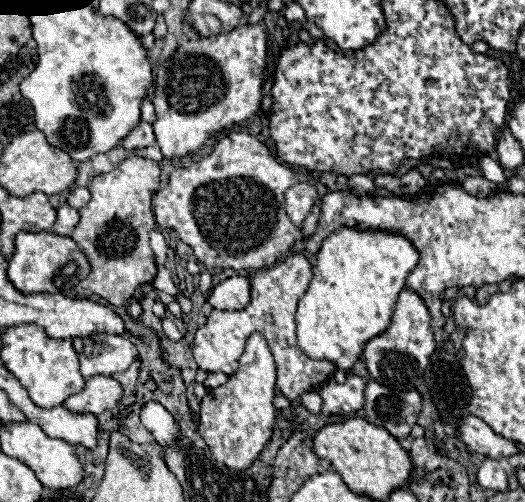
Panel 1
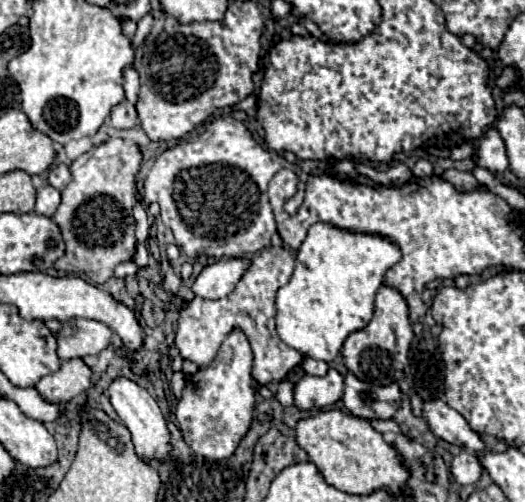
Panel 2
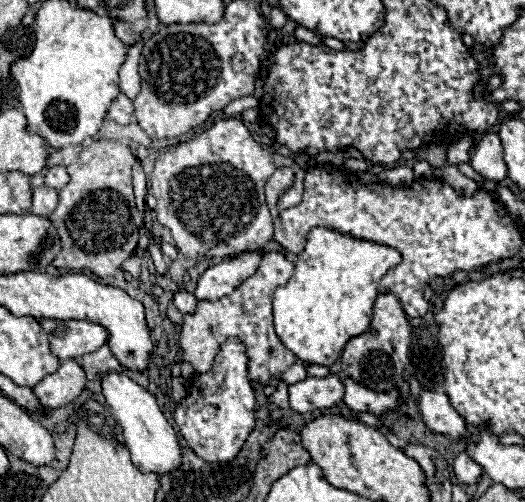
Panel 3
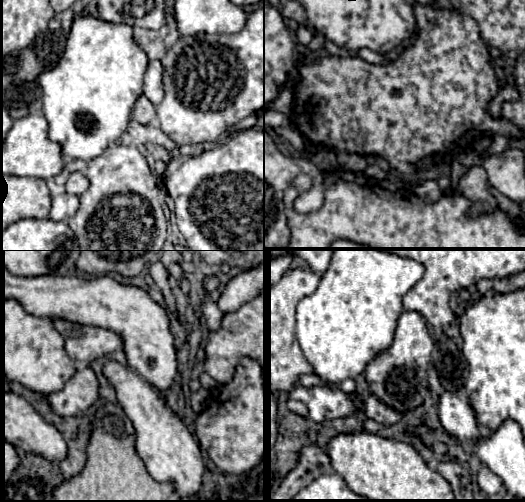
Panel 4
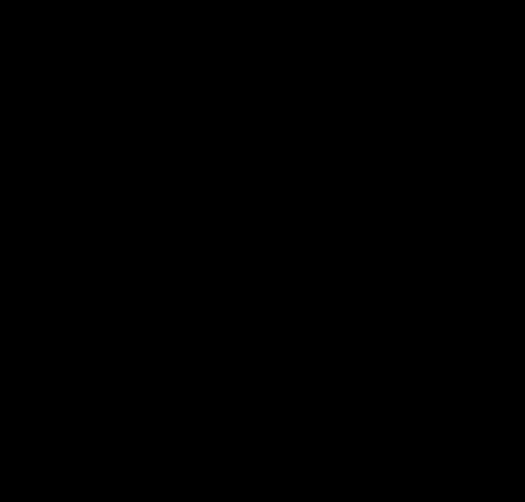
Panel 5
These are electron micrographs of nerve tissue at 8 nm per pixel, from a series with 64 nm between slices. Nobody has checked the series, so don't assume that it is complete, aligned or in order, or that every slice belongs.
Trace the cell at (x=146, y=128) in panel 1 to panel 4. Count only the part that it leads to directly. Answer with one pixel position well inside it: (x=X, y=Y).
(x=144, y=111)

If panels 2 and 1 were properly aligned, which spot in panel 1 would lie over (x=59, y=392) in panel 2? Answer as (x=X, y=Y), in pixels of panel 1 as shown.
(x=81, y=411)

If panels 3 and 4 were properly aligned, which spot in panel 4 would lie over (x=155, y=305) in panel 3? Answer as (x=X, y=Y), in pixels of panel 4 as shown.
(x=176, y=312)

